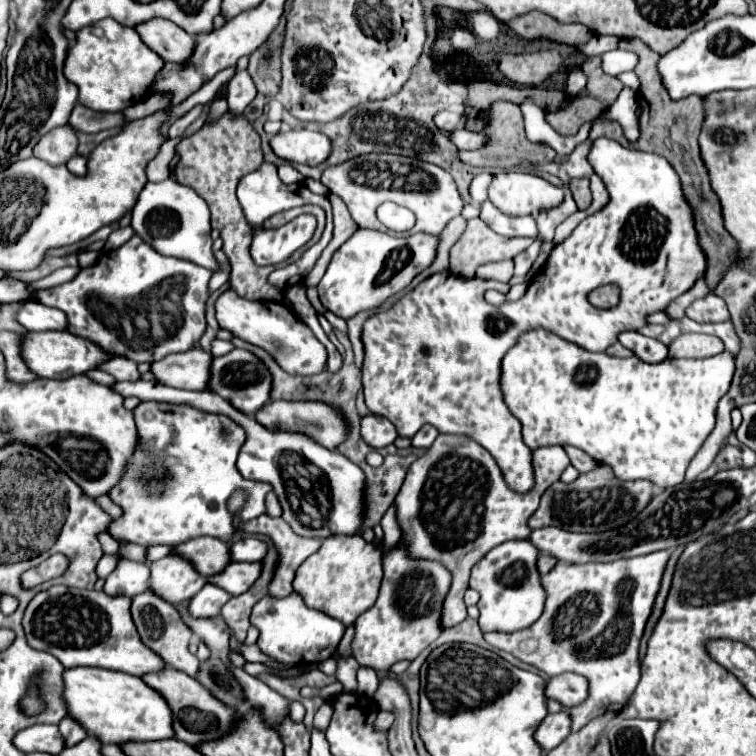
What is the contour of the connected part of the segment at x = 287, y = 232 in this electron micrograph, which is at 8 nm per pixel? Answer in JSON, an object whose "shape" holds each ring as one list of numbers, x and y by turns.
{"shape":[[299,216,277,230,255,230,251,256,261,266,283,262,311,238,313,230,315,220,311,216]]}

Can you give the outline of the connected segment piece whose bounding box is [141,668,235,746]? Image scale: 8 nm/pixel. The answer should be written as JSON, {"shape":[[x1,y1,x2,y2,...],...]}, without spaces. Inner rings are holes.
{"shape":[[163,668,153,674,143,674,141,680,153,686,153,690,157,690,165,698,165,702,169,702,169,708,173,710,173,732,177,740,195,746,203,740,215,740,229,732,231,722,235,720,235,712,221,704,217,698,213,698,213,694,205,690,195,678,181,674,173,668]]}

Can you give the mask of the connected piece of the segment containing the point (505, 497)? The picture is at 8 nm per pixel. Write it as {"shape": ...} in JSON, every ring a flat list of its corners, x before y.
{"shape":[[439,434,433,446,409,466,409,474,395,498,395,512,397,512,397,524,401,528,401,542,405,544,407,552,411,558,429,558,435,562,441,562,451,574,453,582,449,588,449,594,445,596,443,608,441,608,441,628,451,628,457,626,467,618,467,610,463,604,463,592,467,590,467,580,471,566,493,546,507,542,507,540,525,540,529,536,529,526,527,520,537,510,541,494,557,482,561,472,569,466,569,456,561,446,545,446,537,448,531,452,533,454,533,466,535,466,535,476,537,484,533,490,519,494,511,490,503,478,501,468,497,466,495,458,479,446,475,440,467,436,453,436,453,434]]}

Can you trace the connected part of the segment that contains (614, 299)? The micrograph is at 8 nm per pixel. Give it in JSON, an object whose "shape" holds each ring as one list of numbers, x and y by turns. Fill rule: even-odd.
{"shape":[[601,286,589,294,589,302,599,308,613,308,619,302,617,286]]}

